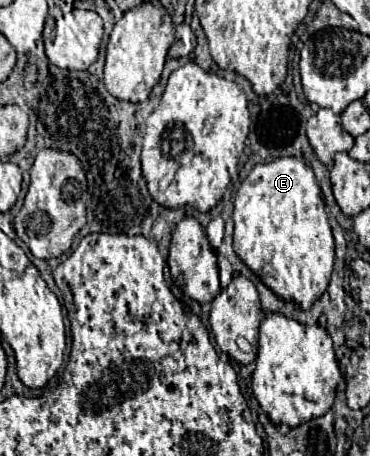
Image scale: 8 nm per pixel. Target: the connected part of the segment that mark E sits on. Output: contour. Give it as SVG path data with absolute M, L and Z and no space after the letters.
M284 156L256 164L246 176L234 200L234 250L270 290L276 290L276 296L298 304L302 310L308 310L308 306L324 294L334 266L334 238L320 184L314 170L304 164L300 156Z

